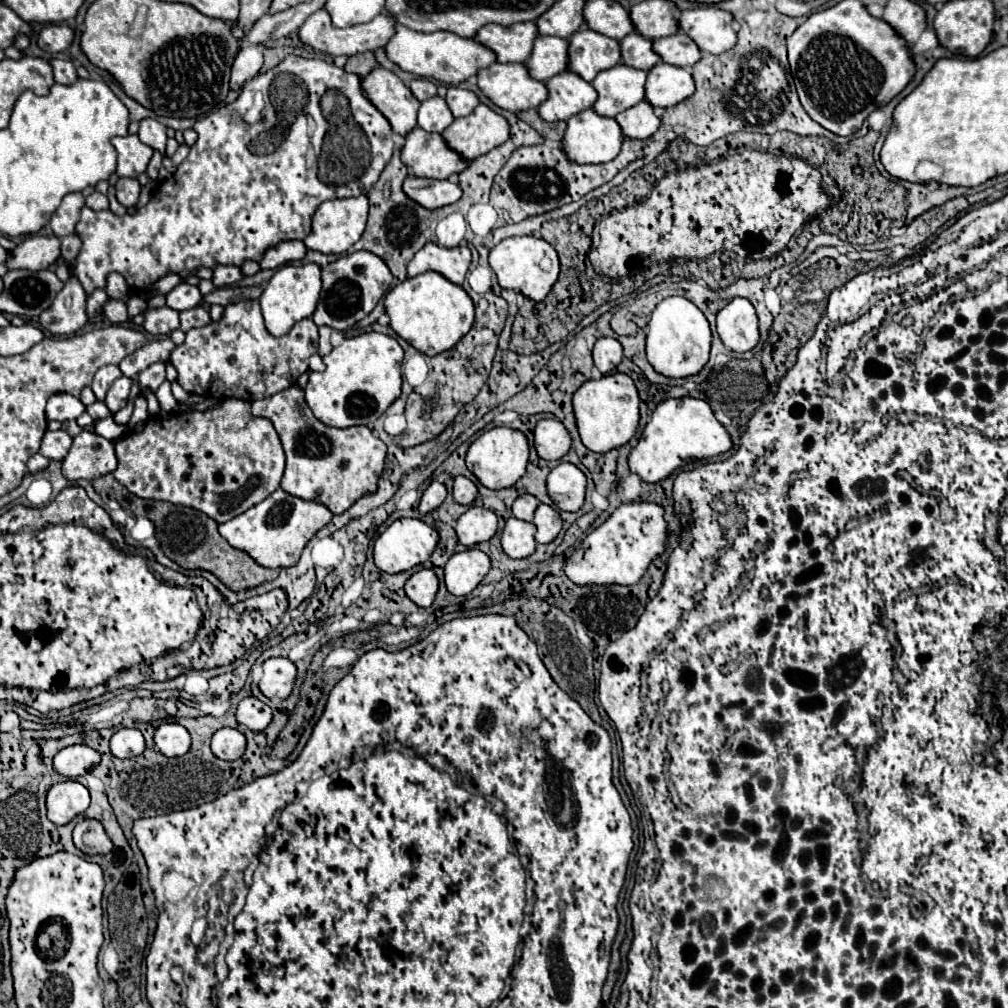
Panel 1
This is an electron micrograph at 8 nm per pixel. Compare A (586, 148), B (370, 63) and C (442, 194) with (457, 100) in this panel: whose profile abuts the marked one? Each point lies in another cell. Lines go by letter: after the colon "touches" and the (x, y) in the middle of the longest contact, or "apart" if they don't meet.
A: apart
B: apart
C: apart

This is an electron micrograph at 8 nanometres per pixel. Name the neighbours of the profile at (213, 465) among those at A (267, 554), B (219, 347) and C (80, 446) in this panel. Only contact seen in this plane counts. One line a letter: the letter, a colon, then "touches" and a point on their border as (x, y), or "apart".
A: touches (250, 507)
B: touches (235, 398)
C: touches (116, 458)

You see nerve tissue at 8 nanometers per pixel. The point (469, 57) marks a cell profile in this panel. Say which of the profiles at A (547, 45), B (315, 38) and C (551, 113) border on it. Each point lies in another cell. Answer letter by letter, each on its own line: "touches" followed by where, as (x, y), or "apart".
A: apart
B: touches (391, 36)
C: apart

